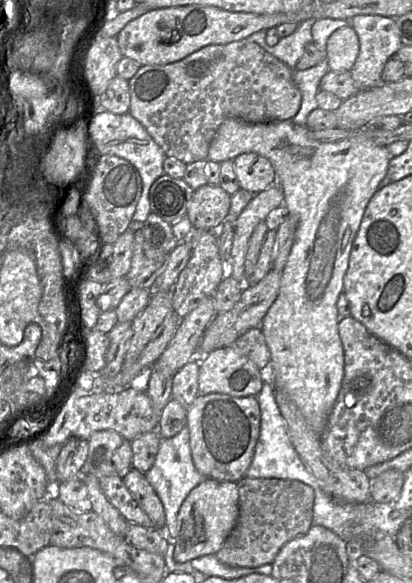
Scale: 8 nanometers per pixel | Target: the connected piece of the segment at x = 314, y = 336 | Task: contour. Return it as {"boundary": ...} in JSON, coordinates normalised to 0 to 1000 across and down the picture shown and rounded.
{"boundary":[[[551,202],[510,245],[502,274],[534,280],[568,274],[578,266],[602,261],[650,271],[667,290],[670,312],[689,329],[684,364],[721,372],[716,412],[684,465],[675,508],[629,563],[655,600],[653,645],[665,664],[706,683],[752,734],[777,748],[794,732],[835,647],[835,599],[820,568],[825,542],[818,516],[833,501],[850,434],[886,358],[920,326],[951,268],[939,250],[920,250],[900,240],[777,244],[755,237],[745,221],[745,216],[714,213],[706,206],[600,211],[573,202]]]}

